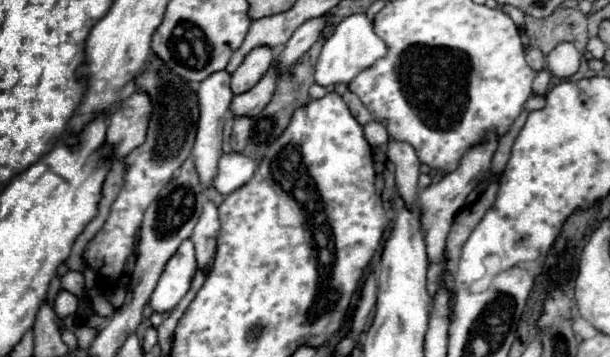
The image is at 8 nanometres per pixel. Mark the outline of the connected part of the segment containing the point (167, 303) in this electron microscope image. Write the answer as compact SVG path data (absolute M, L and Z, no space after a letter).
M184 240L178 252L168 260L158 286L150 296L150 306L156 312L170 312L188 292L196 268L194 244L190 240Z

